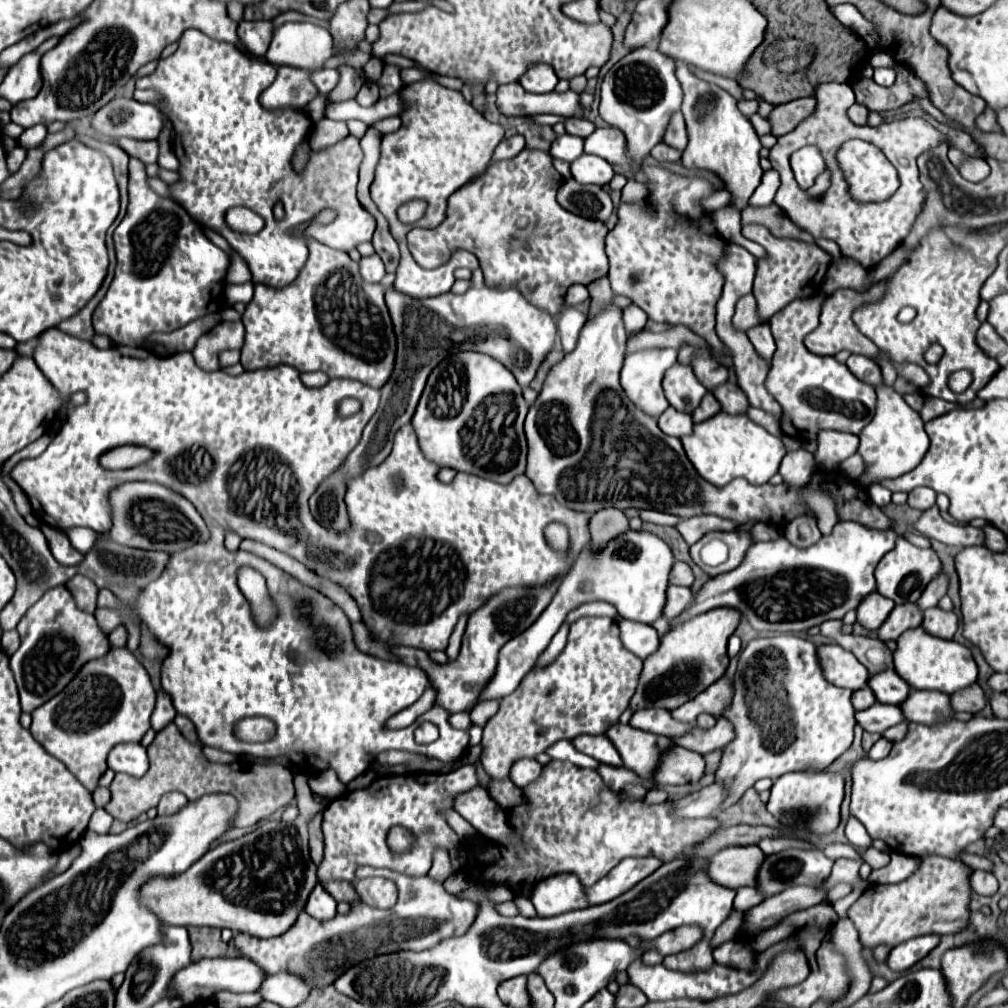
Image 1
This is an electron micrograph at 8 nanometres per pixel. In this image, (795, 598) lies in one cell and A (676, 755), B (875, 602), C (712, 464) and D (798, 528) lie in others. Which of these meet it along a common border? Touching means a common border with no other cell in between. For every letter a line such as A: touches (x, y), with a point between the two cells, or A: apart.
A: apart
B: touches (864, 598)
C: apart
D: touches (797, 545)

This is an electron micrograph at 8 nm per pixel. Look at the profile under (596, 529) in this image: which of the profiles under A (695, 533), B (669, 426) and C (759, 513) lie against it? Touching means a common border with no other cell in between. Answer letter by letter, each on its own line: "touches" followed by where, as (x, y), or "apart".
A: apart
B: apart
C: touches (607, 507)

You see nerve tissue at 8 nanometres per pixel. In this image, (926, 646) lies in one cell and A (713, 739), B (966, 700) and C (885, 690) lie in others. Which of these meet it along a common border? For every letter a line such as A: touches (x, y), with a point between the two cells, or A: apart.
A: apart
B: touches (963, 689)
C: touches (902, 678)

